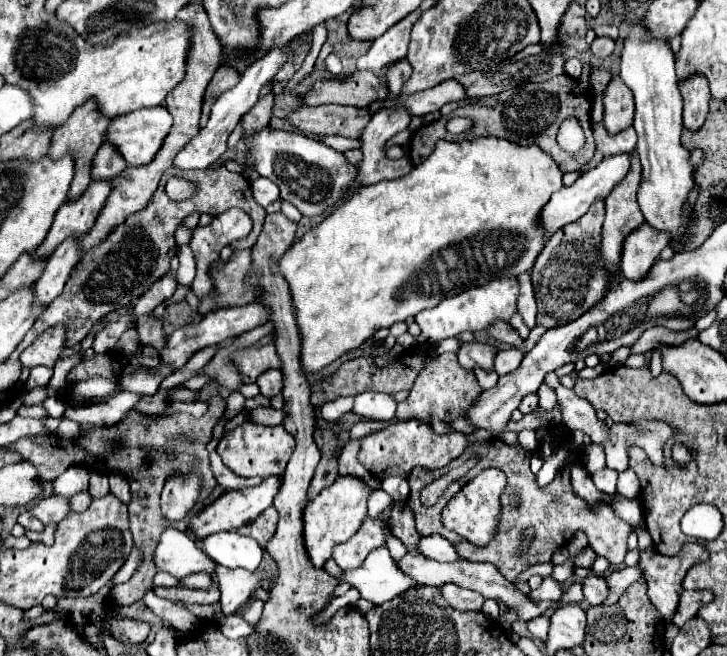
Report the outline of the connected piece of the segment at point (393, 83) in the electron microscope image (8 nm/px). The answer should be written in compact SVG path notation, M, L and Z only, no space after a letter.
M402 58L402 60L394 62L394 64L388 64L388 68L386 68L386 80L388 80L388 86L390 86L392 94L400 94L402 84L410 76L410 72L412 72L412 68L410 68L410 64L408 64L406 58Z

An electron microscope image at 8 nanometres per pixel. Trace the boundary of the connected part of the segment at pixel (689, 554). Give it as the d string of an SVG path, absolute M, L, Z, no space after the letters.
M690 544L690 546L684 546L682 552L674 558L670 556L662 556L660 552L656 552L654 548L646 548L640 556L640 566L644 570L644 580L648 584L648 598L652 600L652 604L658 608L658 612L662 614L664 620L672 620L674 612L678 610L678 598L680 598L680 592L682 592L682 578L686 576L686 572L690 569L690 566L698 562L704 562L707 560L708 552L706 548L702 548L700 544Z

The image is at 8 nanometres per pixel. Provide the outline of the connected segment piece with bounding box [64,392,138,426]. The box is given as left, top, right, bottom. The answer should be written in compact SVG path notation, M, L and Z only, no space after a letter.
M118 392L114 398L92 404L92 406L68 406L64 416L76 420L78 424L94 424L94 426L110 426L116 420L122 420L126 412L136 404L138 396L132 392Z

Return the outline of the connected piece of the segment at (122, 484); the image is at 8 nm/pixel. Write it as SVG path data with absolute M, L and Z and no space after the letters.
M119 472L109 474L108 478L110 493L114 494L118 499L128 505L131 500L128 479Z

